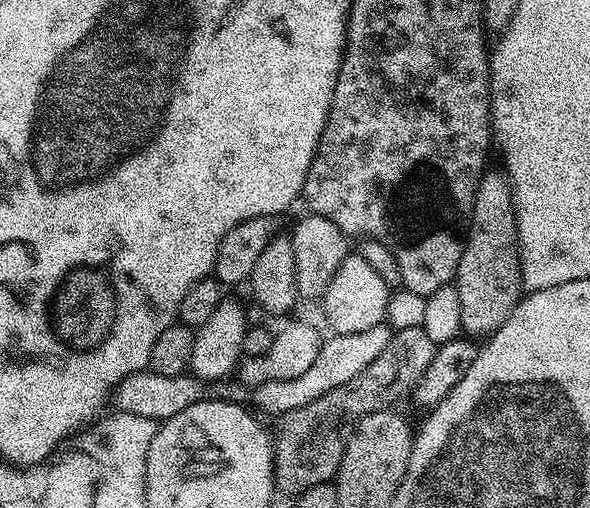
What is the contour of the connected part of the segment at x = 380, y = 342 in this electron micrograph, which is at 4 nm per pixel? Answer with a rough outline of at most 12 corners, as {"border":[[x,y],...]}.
{"border":[[389,325],[331,333],[296,380],[250,402],[281,416],[348,384],[390,346]]}

